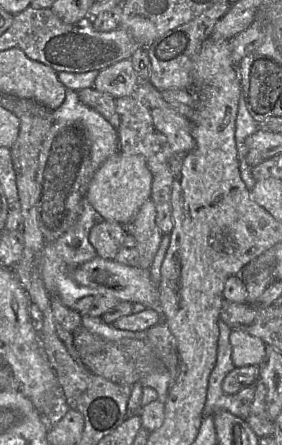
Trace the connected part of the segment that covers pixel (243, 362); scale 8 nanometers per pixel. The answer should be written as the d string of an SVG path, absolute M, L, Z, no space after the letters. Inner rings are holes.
M231 330L232 362L235 367L259 366L266 354L266 344L258 337L239 330Z

